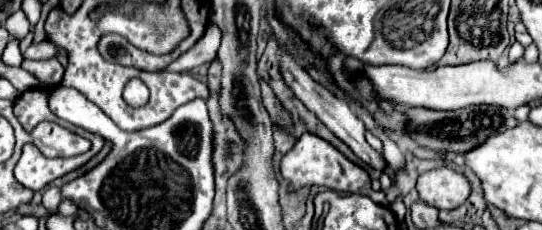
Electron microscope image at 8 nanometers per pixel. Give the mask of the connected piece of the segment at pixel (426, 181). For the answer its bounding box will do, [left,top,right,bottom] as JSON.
[416,168,470,208]

